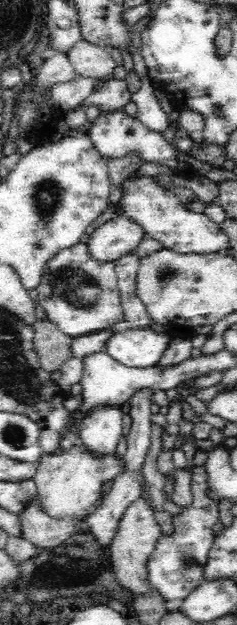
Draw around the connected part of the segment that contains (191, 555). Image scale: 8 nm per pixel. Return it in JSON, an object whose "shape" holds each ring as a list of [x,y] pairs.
{"shape":[[[194,466],[191,477],[193,502],[173,520],[173,532],[161,534],[146,562],[146,576],[152,588],[165,600],[183,600],[204,580],[204,568],[213,544],[213,526],[220,522],[217,503],[207,496],[207,473],[204,466]]]}

